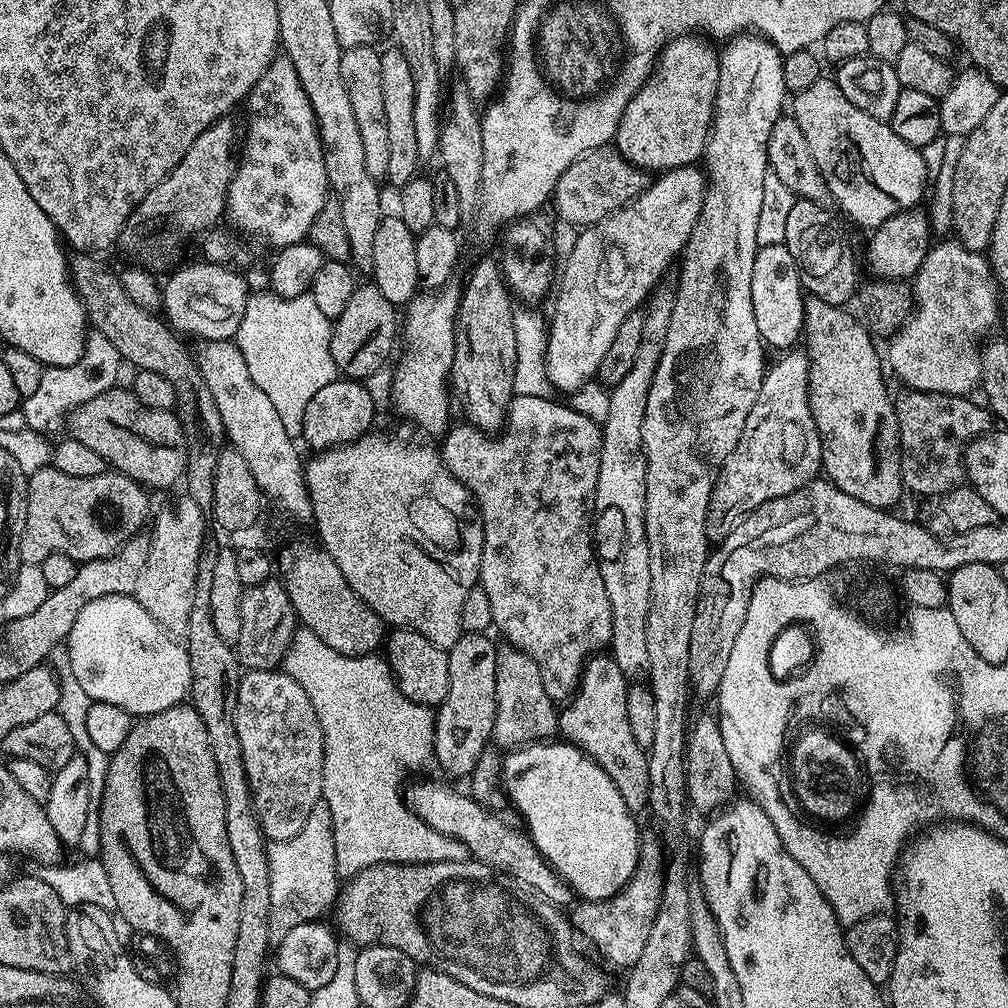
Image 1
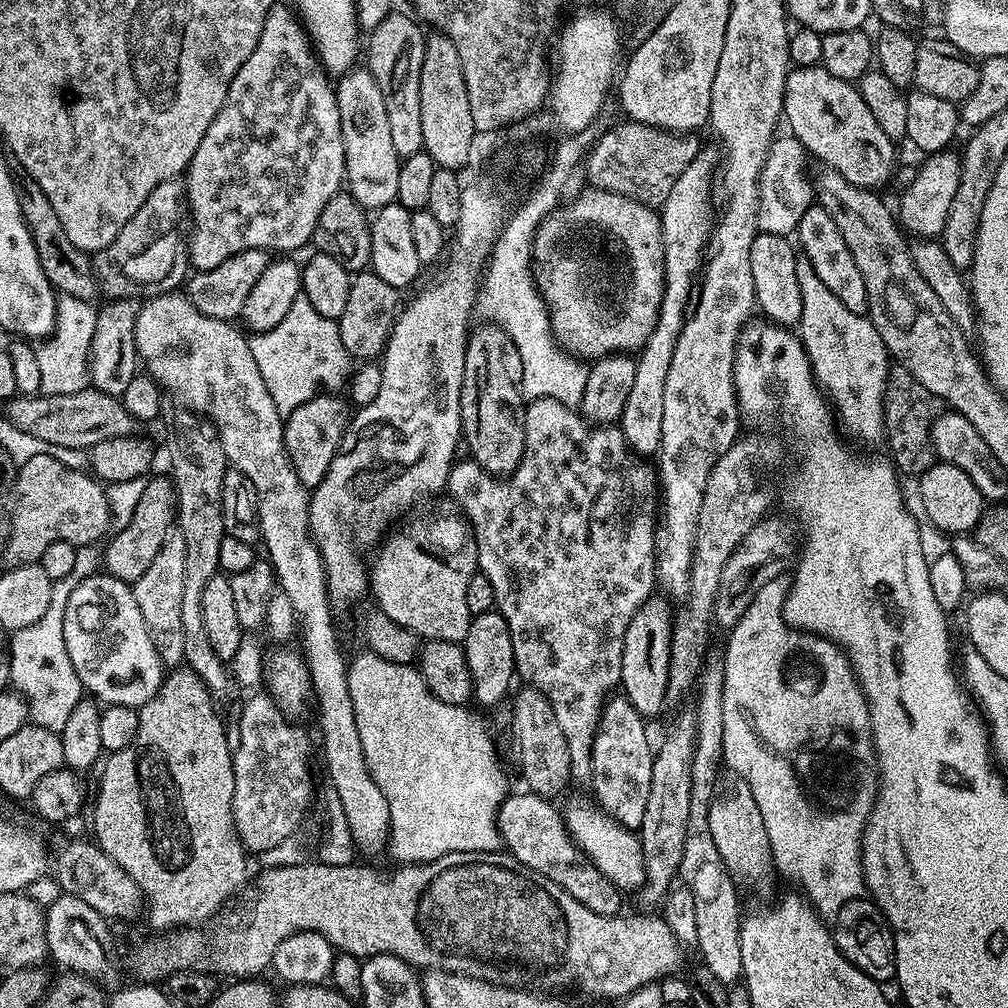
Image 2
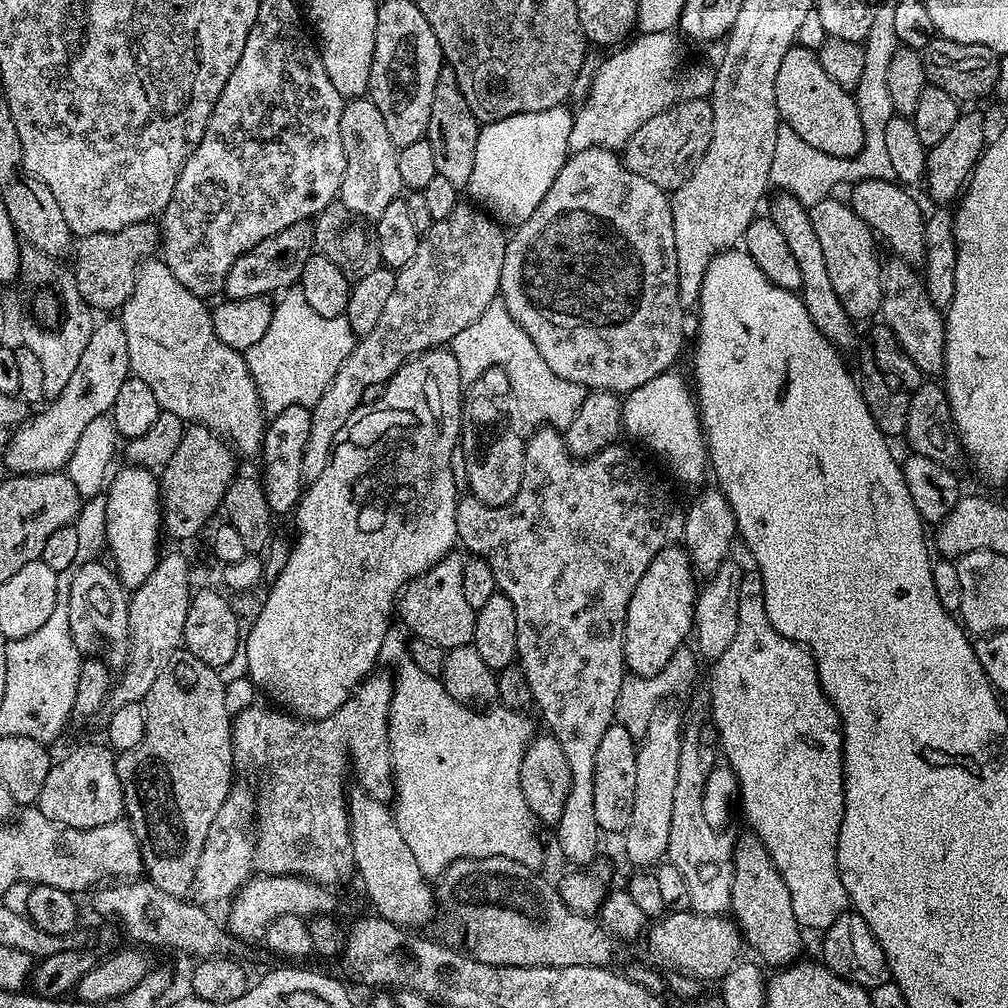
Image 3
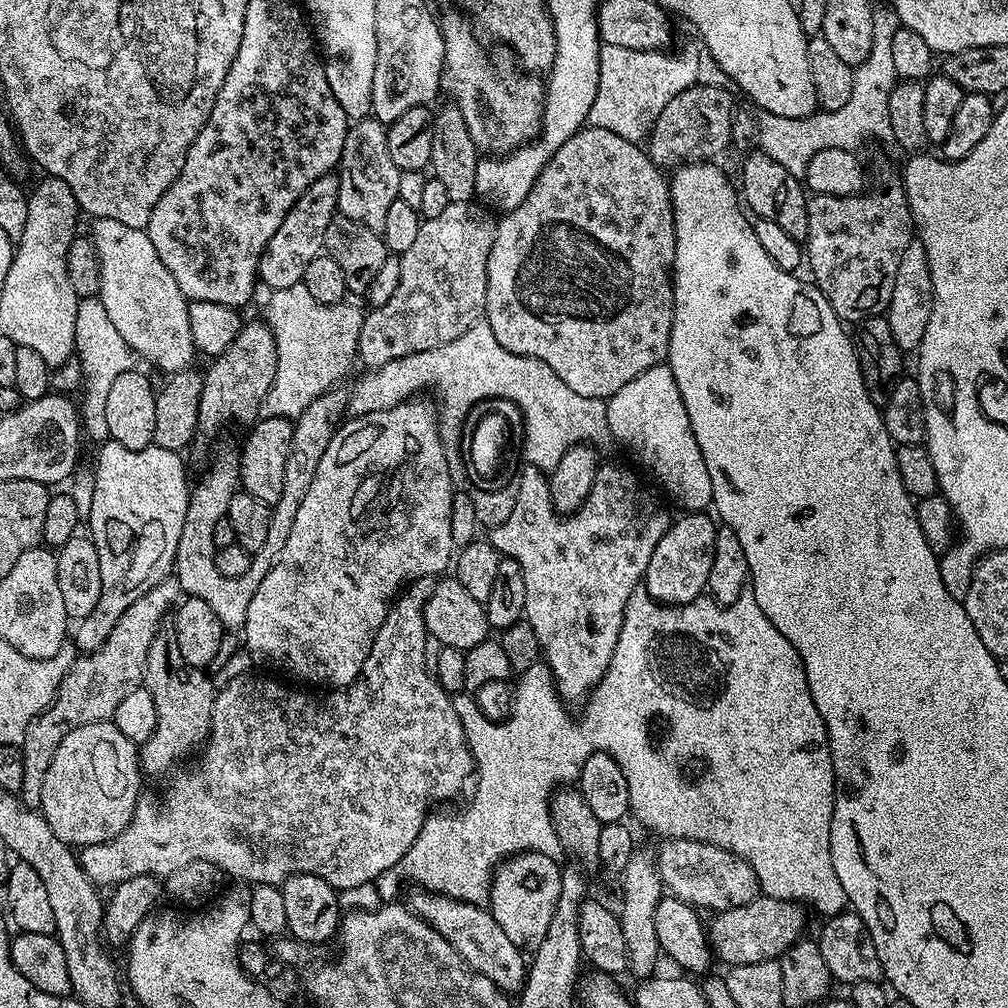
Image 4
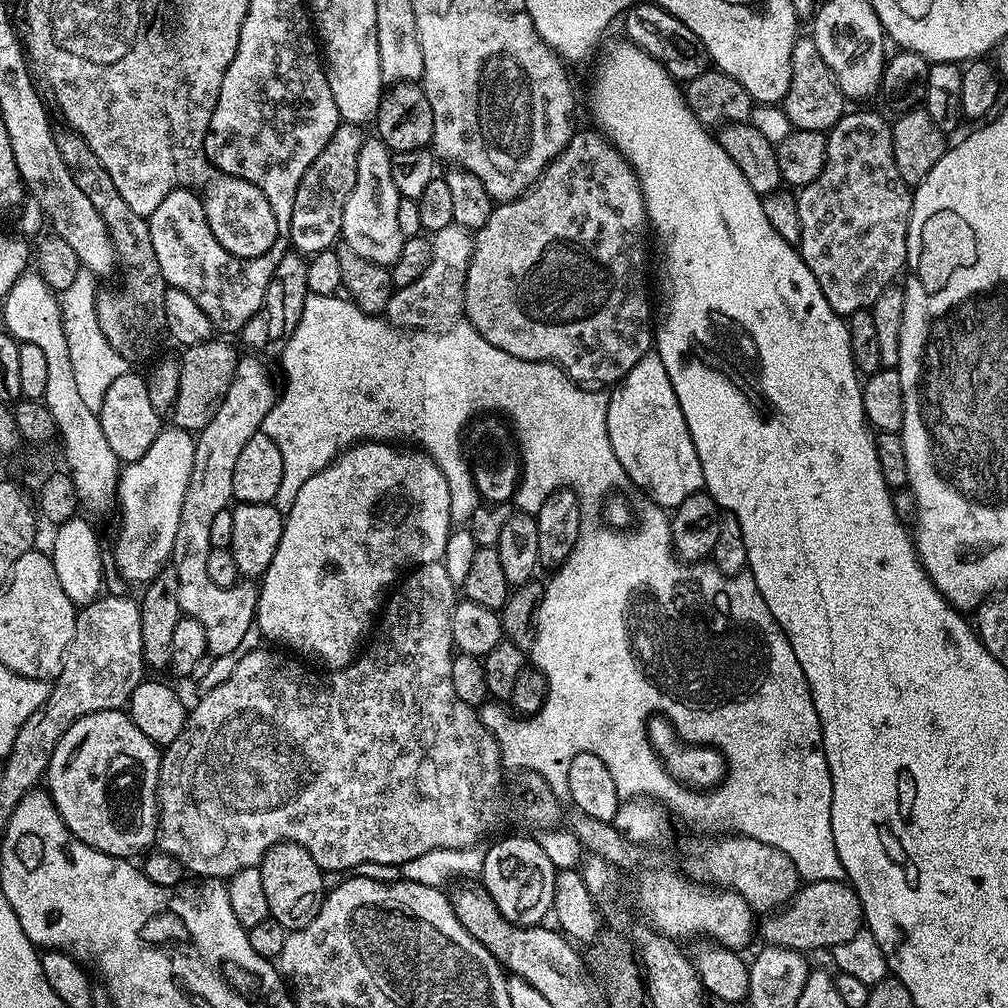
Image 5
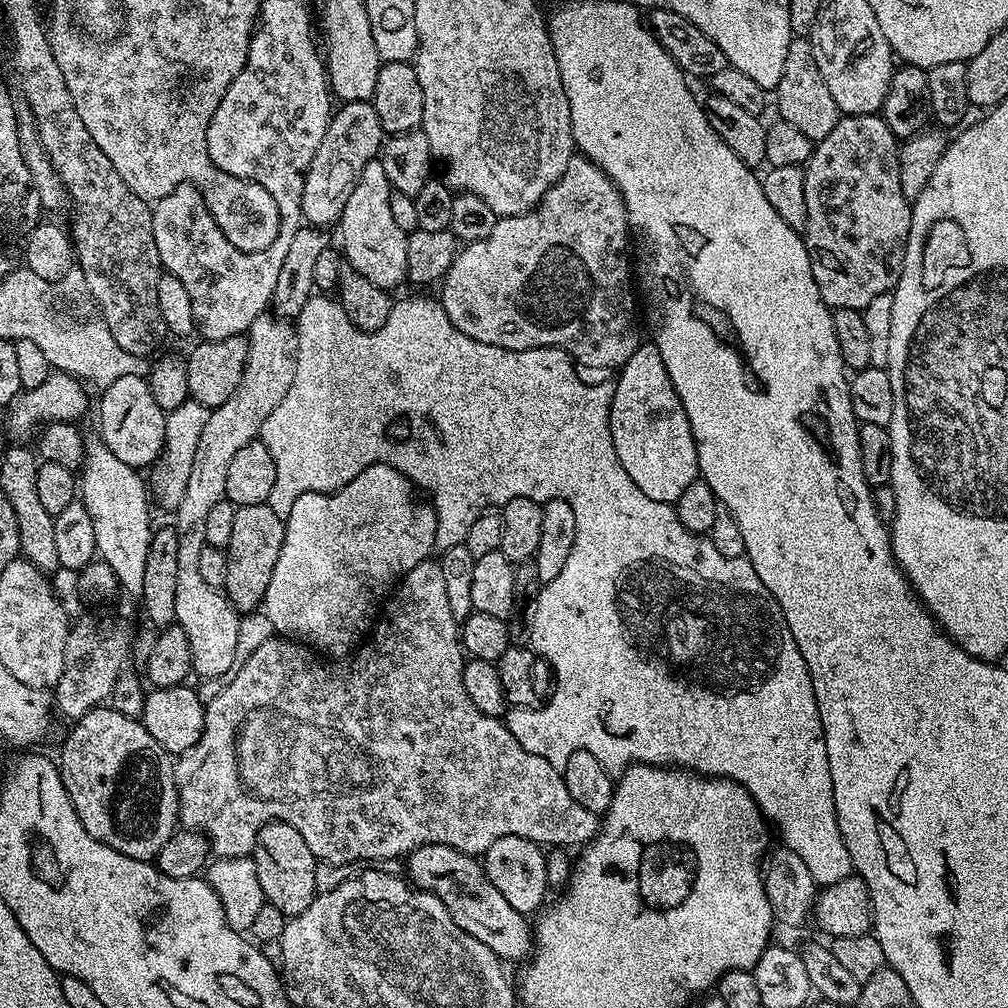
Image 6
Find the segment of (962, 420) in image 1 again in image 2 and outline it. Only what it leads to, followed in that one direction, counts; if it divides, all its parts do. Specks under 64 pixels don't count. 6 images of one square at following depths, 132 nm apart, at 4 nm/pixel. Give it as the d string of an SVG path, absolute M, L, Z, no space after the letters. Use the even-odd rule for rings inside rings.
M889 367L884 391L884 435L891 463L905 477L920 477L934 462L932 423L941 411L941 401L937 400L934 394L930 394L930 390L922 386L922 382L918 382L902 367Z

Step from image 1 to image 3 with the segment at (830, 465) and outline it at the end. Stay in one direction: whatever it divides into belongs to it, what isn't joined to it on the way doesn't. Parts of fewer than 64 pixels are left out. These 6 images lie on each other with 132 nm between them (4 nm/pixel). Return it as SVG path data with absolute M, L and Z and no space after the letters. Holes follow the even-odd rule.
M777 191L775 195L767 215L774 222L774 226L778 226L780 233L786 237L790 251L793 252L794 259L798 262L798 270L802 274L802 286L798 290L798 295L804 301L810 318L822 330L824 337L832 341L837 348L847 350L852 343L853 345L857 343L858 332L856 336L855 330L852 329L854 321L846 314L842 302L838 302L838 294L834 294L834 285L830 283L830 274L826 274L826 258L822 255L822 245L818 243L818 234L814 234L809 209L789 192Z

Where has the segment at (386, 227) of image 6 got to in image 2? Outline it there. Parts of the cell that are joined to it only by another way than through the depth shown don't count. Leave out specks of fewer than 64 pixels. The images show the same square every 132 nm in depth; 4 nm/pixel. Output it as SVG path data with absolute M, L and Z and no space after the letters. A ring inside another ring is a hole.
M356 66L335 81L338 118L344 147L344 179L347 191L365 210L375 210L393 203L398 194L398 170L401 156L394 150L390 125L386 119L386 102L378 82L367 67Z

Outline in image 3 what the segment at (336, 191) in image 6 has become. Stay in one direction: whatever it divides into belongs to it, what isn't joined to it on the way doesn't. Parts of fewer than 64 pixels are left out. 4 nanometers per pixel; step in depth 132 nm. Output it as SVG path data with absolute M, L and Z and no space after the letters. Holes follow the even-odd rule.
M302 220L292 226L286 226L278 234L258 242L234 266L230 266L230 274L226 274L226 282L222 289L223 295L230 300L254 298L265 294L283 293L299 281L302 266L314 254L314 228L307 220Z

